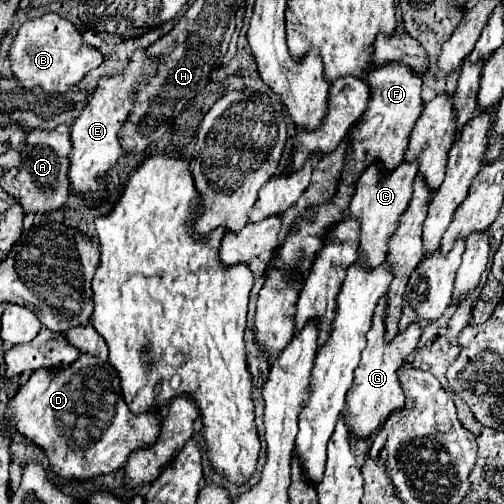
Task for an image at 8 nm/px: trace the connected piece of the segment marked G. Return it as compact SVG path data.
M384 296L380 304L376 306L372 330L368 332L368 344L362 350L362 360L354 372L354 384L350 392L346 394L346 408L342 410L344 424L348 432L352 432L356 438L368 438L380 430L380 426L386 422L386 418L404 408L404 392L398 380L398 370L406 364L410 352L416 348L422 328L408 328L404 334L398 334L392 344L384 344Z

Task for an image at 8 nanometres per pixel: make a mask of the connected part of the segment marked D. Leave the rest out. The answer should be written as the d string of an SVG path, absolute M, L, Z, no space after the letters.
M80 356L76 364L68 368L68 372L34 372L8 402L4 420L8 420L8 424L12 422L14 430L26 442L42 448L48 456L50 470L66 482L86 482L102 474L120 470L126 464L128 456L136 452L136 448L150 448L160 432L160 416L132 414L124 404L114 368L110 368L110 364L100 364L100 360L96 360L94 356Z

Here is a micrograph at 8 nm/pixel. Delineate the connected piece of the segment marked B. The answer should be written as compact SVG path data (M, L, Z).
M44 14L20 26L10 48L10 62L14 76L24 88L42 86L48 92L66 92L74 88L90 70L98 68L104 62L104 54L86 44L70 20L64 20L58 14Z

